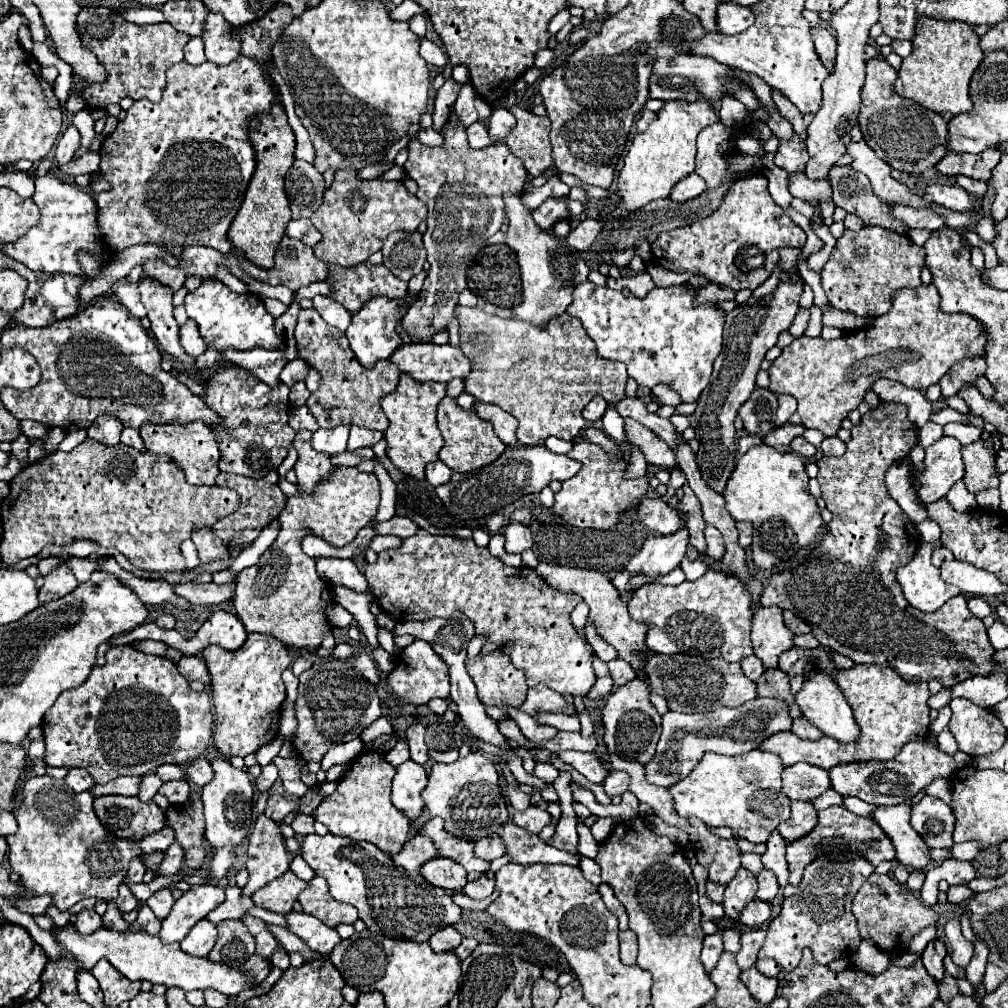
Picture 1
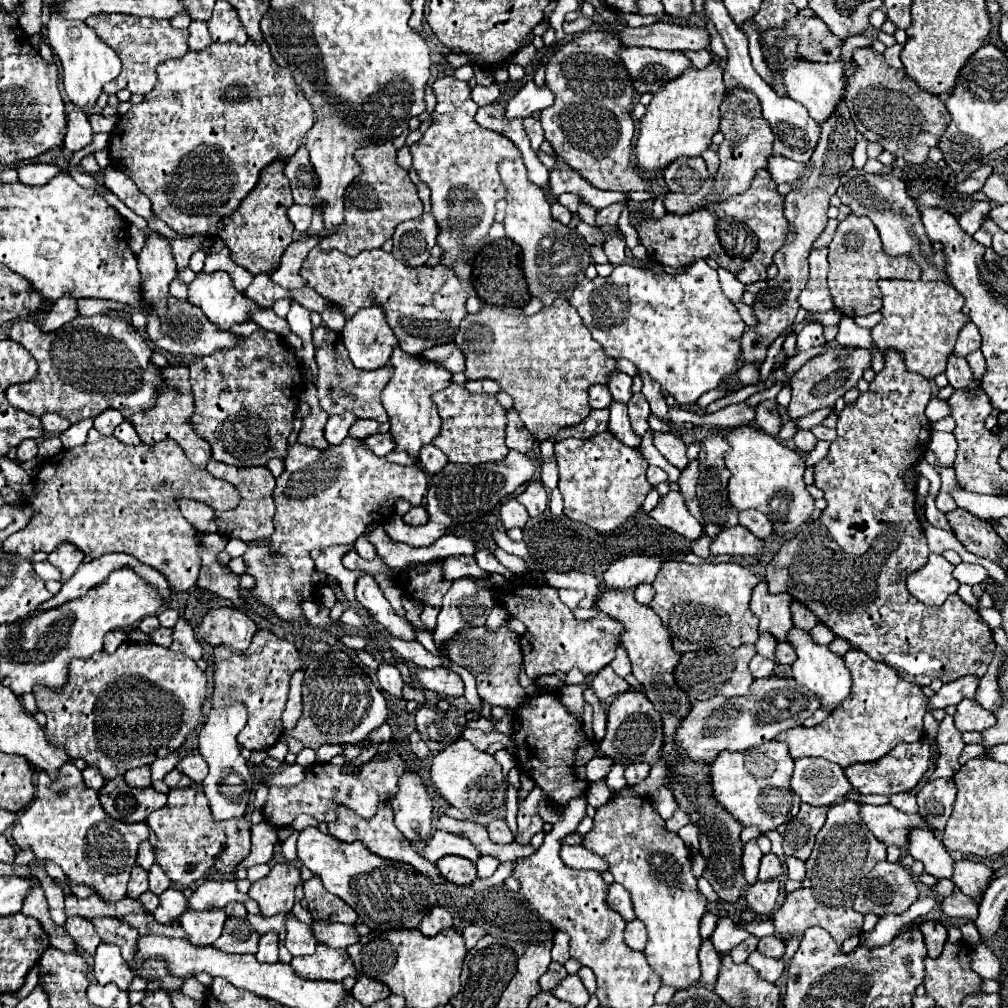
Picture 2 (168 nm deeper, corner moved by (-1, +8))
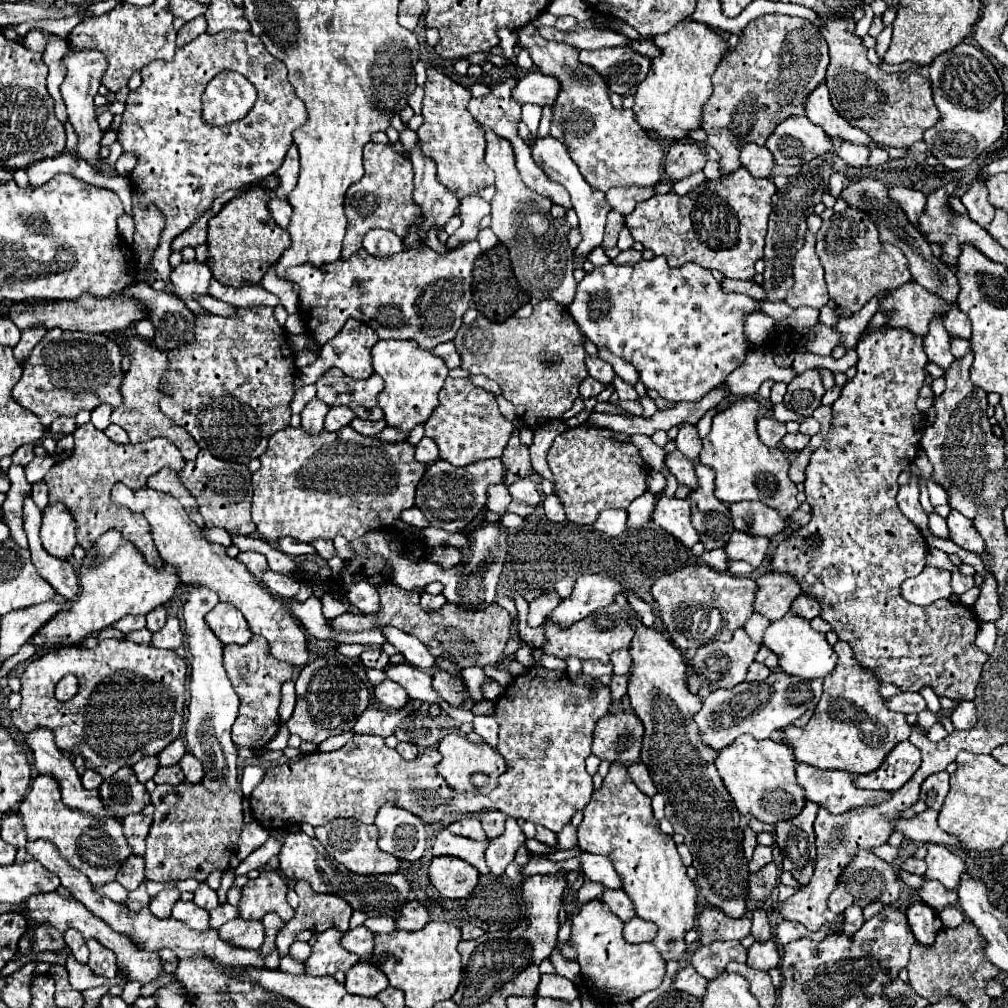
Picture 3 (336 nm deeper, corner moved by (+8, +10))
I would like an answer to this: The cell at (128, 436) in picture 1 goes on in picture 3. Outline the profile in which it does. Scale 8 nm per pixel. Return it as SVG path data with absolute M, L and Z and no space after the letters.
M111 424L111 426L105 430L105 434L107 434L113 442L117 442L117 444L127 444L127 442L129 442L127 432L125 432L123 428L119 428L117 424Z

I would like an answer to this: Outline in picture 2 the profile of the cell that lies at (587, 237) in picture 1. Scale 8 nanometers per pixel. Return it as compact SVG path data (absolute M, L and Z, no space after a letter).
M616 202L616 204L610 204L608 208L604 208L602 212L596 214L596 224L598 226L604 226L604 224L618 224L618 218L622 214L622 210L626 208L626 202Z

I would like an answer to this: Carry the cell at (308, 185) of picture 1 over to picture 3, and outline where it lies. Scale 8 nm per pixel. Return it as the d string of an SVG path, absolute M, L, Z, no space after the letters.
M293 144L289 148L283 164L275 172L275 176L279 178L279 186L275 190L277 198L287 200L287 196L293 192L293 186L297 184L297 174L299 174L299 152L297 152L297 146Z

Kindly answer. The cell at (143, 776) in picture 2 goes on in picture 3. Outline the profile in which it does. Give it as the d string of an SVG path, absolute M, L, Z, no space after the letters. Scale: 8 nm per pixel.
M145 756L145 758L141 758L141 760L133 766L133 772L135 772L137 780L143 782L143 784L145 784L147 780L151 780L157 770L159 770L157 756Z

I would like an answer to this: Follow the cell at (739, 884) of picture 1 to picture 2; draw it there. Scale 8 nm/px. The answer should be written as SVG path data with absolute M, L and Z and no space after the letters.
M750 840L750 842L744 846L744 854L742 854L742 868L744 868L744 876L746 876L748 884L754 884L754 882L756 882L760 860L762 860L760 848L758 848L756 840Z

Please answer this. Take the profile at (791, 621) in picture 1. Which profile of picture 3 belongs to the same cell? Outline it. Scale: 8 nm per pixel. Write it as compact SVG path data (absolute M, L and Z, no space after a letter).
M807 594L797 596L797 598L793 600L793 606L791 606L791 612L793 612L793 614L797 614L797 616L801 616L801 618L807 618L807 620L819 616L819 610L821 610L821 608L819 608L817 600L811 598L811 596L807 596Z

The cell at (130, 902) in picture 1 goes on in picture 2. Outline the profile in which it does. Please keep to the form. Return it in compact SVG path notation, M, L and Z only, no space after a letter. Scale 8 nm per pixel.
M136 864L132 868L132 876L130 876L130 882L128 882L128 896L130 898L140 896L146 890L148 890L148 872Z

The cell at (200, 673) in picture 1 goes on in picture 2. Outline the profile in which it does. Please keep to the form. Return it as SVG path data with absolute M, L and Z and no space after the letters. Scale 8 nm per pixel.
M178 620L172 630L174 630L174 634L172 634L174 640L172 640L172 646L170 646L170 648L172 648L174 652L186 652L190 658L200 660L200 658L202 658L202 646L198 644L190 622Z

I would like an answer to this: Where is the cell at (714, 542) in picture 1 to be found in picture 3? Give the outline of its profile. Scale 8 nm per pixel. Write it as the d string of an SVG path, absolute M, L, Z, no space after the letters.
M733 530L729 542L725 544L723 550L729 558L745 560L753 568L757 568L757 566L761 566L761 562L765 558L767 546L769 546L769 538L755 538L755 536L749 536L745 532Z

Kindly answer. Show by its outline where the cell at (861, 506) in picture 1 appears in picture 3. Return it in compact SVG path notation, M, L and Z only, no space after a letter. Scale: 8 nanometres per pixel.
M879 328L871 334L867 334L859 344L857 344L857 354L859 354L859 360L857 360L857 374L853 380L849 380L845 386L843 386L843 392L839 396L839 400L835 400L833 404L833 420L831 420L831 430L829 434L825 436L823 444L811 454L811 460L809 460L809 466L805 470L805 494L807 494L807 502L811 504L811 522L807 526L801 526L797 528L787 540L783 540L775 552L771 554L771 562L769 562L769 570L771 572L787 572L787 574L793 574L797 578L797 582L801 582L801 590L803 594L811 594L811 598L817 598L819 600L819 606L821 606L821 618L825 622L831 624L831 630L839 636L839 640L845 640L851 644L851 648L855 650L855 658L859 660L861 666L865 668L871 668L883 682L891 682L895 686L899 686L903 692L911 690L911 692L917 692L921 690L923 686L931 686L935 690L937 696L947 696L951 700L971 700L975 696L975 688L977 688L977 682L979 682L979 676L981 676L981 668L985 664L985 660L989 658L985 652L981 652L975 644L975 636L977 636L977 630L979 630L979 622L977 618L973 616L973 612L963 606L963 604L955 604L951 600L937 600L935 604L931 606L913 606L909 602L905 602L899 594L899 588L901 588L901 582L907 580L909 576L917 576L923 568L925 568L925 554L927 554L927 544L925 544L925 538L921 538L921 532L901 514L901 510L897 508L897 476L915 460L917 456L917 450L919 450L919 442L923 438L923 430L925 430L925 418L921 416L921 412L917 410L915 402L919 398L919 388L923 386L923 380L925 380L925 362L927 362L927 356L923 352L923 340L921 338L915 338L909 330L901 330L901 328Z

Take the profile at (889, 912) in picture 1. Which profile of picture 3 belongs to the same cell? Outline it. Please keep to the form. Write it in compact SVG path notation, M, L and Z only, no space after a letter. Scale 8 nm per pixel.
M863 850L863 852L857 852L855 862L849 864L841 874L841 878L837 880L837 890L829 896L827 904L829 904L829 910L833 912L845 912L845 908L849 906L865 908L867 904L873 904L873 902L881 902L889 906L897 900L899 892L901 892L901 878L897 876L895 868L889 862L877 858L873 852Z

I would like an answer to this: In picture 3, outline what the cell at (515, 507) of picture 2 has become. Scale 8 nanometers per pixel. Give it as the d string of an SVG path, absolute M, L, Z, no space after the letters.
M497 484L489 488L489 496L487 496L487 508L495 514L505 514L509 504L511 504L511 494L507 492L505 484Z

